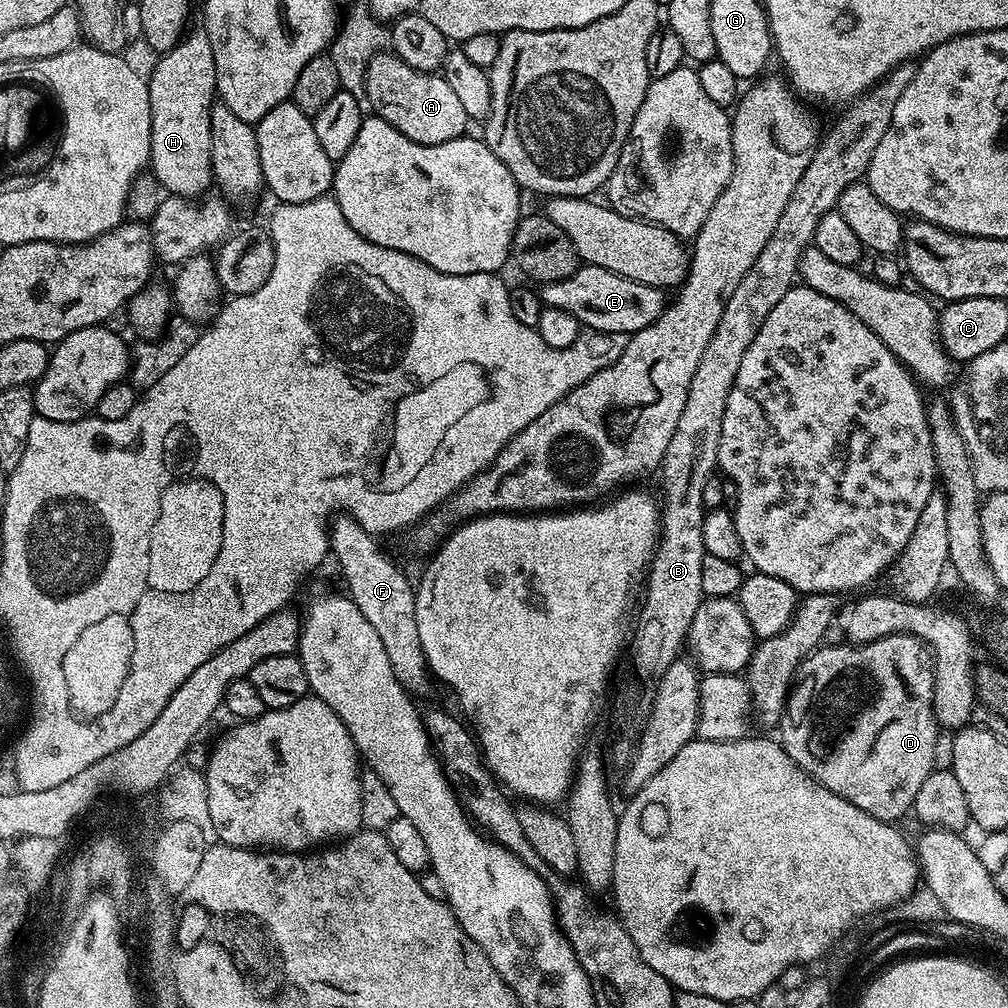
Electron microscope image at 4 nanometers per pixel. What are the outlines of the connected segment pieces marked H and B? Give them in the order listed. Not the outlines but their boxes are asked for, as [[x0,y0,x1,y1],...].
[[147,26,217,198],[630,63,915,686]]

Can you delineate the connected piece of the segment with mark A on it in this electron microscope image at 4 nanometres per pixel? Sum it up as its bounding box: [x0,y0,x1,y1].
[365,50,468,144]

